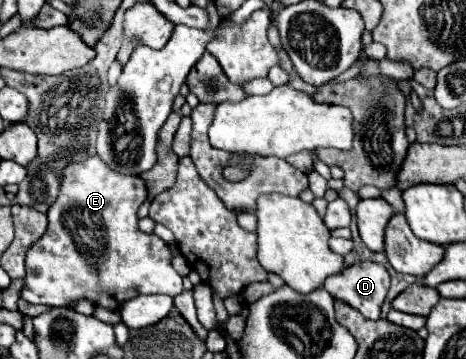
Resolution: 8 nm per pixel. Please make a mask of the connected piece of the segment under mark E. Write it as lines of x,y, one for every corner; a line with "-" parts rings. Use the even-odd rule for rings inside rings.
98,156
68,164
60,178
58,198
48,208
48,230
26,252
26,276
20,298
30,304
44,306
68,306
68,302
84,298
96,306
116,310
138,294
166,294
170,298
178,296
178,292
184,288
182,276
172,268
170,248
156,234
144,234
138,228
136,212
146,196
146,186
140,176
118,174

